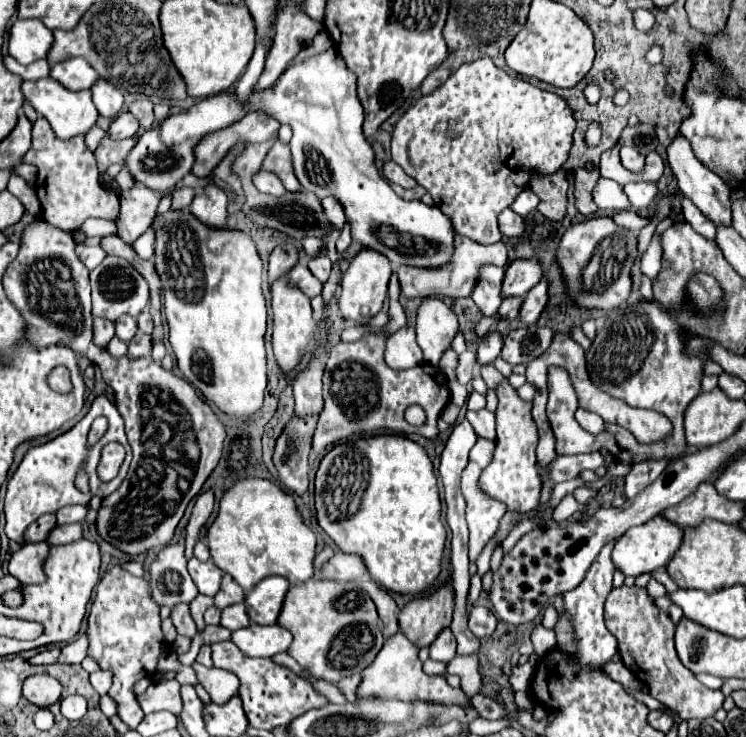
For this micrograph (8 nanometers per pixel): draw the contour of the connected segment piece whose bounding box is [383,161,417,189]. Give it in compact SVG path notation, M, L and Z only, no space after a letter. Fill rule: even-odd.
M389 161L389 163L383 165L383 175L385 175L387 181L397 183L397 185L401 185L401 187L405 187L405 189L417 187L417 183L415 183L413 179L409 179L409 175L407 175L397 163L393 163L393 161Z

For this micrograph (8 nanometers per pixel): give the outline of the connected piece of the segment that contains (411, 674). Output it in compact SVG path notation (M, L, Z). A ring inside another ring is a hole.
M397 633L389 641L385 641L383 649L377 653L375 661L363 669L363 681L357 689L357 695L383 695L383 697L399 697L403 701L409 699L425 699L425 701L439 701L439 703L465 703L469 701L461 689L453 689L447 685L443 675L425 675L421 669L421 661L417 657L419 649L413 643L407 643L407 637Z

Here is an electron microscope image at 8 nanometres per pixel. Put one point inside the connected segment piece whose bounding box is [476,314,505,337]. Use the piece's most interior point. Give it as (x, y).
(486, 324)

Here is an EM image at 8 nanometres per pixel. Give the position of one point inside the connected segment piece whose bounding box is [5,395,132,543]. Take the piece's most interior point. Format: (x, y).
(41, 484)

